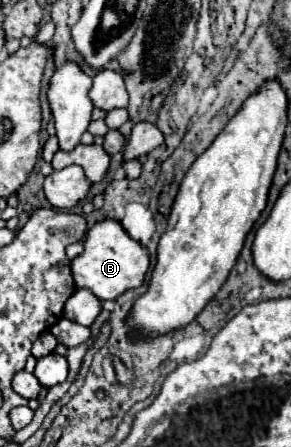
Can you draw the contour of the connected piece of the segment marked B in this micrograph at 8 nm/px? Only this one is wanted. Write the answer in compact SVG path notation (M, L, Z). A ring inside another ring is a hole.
M100 220L88 228L84 236L84 252L72 260L72 276L76 288L90 290L100 300L116 300L124 290L138 288L150 266L146 248L132 240L118 220Z

